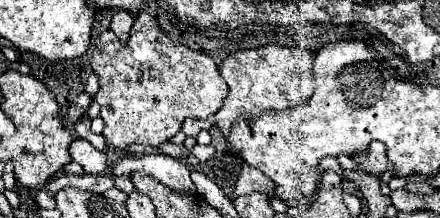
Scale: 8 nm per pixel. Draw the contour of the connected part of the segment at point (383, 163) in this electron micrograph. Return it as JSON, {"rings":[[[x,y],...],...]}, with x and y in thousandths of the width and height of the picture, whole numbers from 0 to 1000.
{"rings":[[[859,642],[845,647],[832,702],[818,702],[814,720],[805,711],[805,739],[818,748],[823,775],[832,775],[845,803],[864,803],[880,780],[882,725],[877,716],[877,670]]]}

